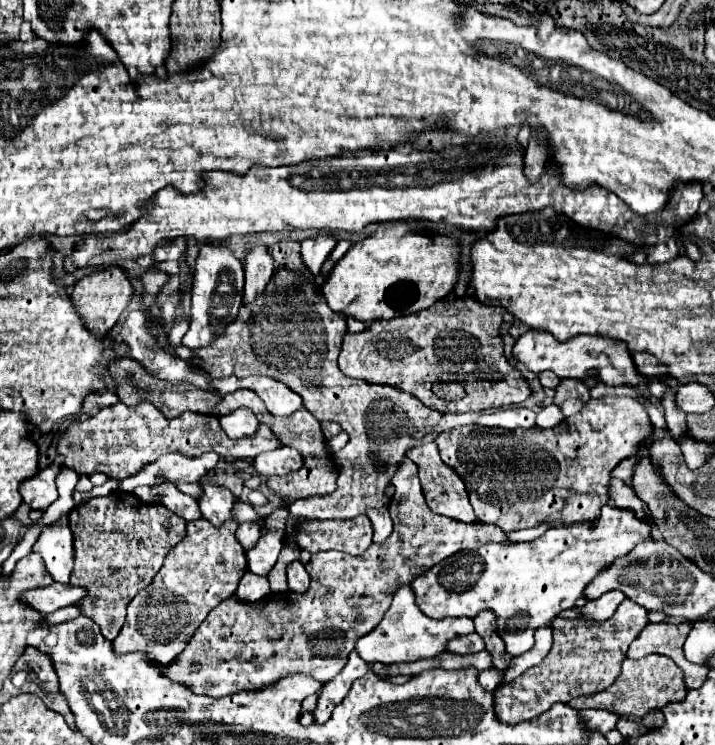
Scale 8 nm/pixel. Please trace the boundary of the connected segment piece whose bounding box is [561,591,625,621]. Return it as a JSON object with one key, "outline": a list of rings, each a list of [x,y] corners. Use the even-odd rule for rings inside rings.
{"outline":[[[609,591],[609,593],[601,595],[597,601],[585,603],[585,607],[581,607],[581,609],[563,611],[561,617],[565,617],[565,619],[585,619],[585,621],[607,621],[607,619],[613,617],[617,605],[623,599],[625,599],[625,595],[621,591]]]}

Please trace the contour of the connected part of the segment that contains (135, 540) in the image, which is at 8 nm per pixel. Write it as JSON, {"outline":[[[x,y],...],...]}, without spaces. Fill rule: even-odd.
{"outline":[[[121,491],[89,499],[69,513],[75,547],[75,565],[69,583],[73,587],[85,587],[87,591],[83,601],[75,605],[101,627],[105,639],[113,641],[119,635],[125,623],[127,603],[151,583],[169,549],[183,539],[185,525],[187,521],[169,509],[141,503],[137,497]]]}

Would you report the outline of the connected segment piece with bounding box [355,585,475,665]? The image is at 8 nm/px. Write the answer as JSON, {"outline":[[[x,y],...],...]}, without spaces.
{"outline":[[[403,585],[397,593],[395,599],[389,607],[389,611],[385,613],[383,621],[377,625],[377,629],[373,629],[371,633],[367,633],[365,637],[361,637],[357,641],[357,653],[359,657],[373,665],[373,663],[407,663],[407,661],[419,661],[419,659],[429,659],[429,657],[437,657],[441,653],[445,653],[445,645],[449,639],[461,637],[461,635],[469,635],[473,633],[473,619],[427,619],[427,615],[423,615],[419,611],[419,607],[415,607],[415,597],[409,585]]]}

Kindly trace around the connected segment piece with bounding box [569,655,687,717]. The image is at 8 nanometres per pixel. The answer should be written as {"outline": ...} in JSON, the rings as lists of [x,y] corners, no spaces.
{"outline":[[[647,655],[639,661],[625,659],[621,677],[607,691],[589,697],[577,697],[569,705],[573,709],[605,709],[621,717],[631,717],[631,715],[643,717],[653,709],[663,709],[667,703],[683,701],[685,695],[687,695],[687,687],[685,687],[683,671],[673,663],[673,659],[667,659],[663,655]]]}

